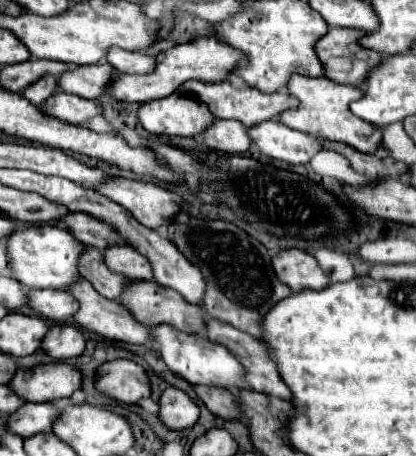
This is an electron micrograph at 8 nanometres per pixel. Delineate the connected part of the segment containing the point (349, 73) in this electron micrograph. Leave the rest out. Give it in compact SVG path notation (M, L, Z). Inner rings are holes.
M332 27L328 31L328 35L324 35L316 43L316 53L324 65L328 79L332 79L336 83L360 87L362 81L368 77L368 73L378 67L378 61L382 61L384 55L380 55L380 59L376 59L374 51L360 47L358 41L364 35L366 33L360 29ZM362 49L364 49L364 59L358 57L362 53Z

